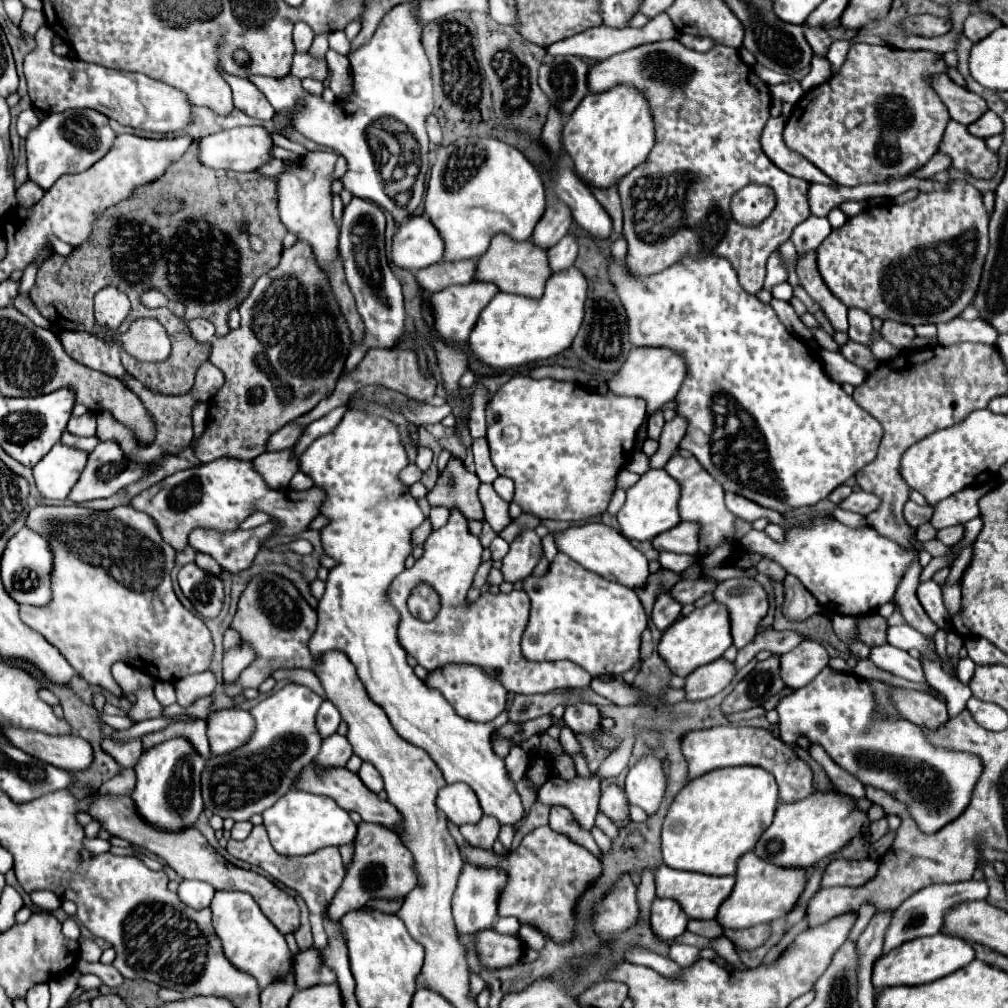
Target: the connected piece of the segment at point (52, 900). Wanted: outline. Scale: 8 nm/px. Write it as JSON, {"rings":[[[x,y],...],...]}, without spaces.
{"rings":[[[39,890],[39,892],[31,892],[31,900],[33,904],[43,910],[43,912],[53,912],[55,908],[61,906],[61,902],[57,900],[57,896],[53,892],[47,892],[47,890]]]}

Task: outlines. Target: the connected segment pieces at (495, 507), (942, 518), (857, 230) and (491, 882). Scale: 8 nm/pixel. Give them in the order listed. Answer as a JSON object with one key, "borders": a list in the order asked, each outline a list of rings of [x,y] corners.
{"borders":[[[[491,484],[479,486],[479,498],[485,508],[485,522],[489,522],[495,532],[501,532],[511,522],[509,512],[507,512],[509,502],[505,502],[501,496],[497,496],[497,492],[493,490]]],[[[993,482],[971,486],[971,488],[959,490],[951,496],[939,500],[935,504],[931,524],[935,528],[945,528],[945,526],[955,526],[955,524],[961,524],[961,522],[969,522],[971,518],[975,518],[979,514],[977,500],[989,489],[992,490],[993,486]]],[[[949,180],[951,188],[947,192],[919,192],[919,196],[911,202],[905,204],[881,204],[881,206],[867,206],[861,214],[851,216],[845,220],[845,224],[841,228],[833,228],[831,234],[821,242],[821,246],[817,248],[817,270],[823,278],[823,282],[827,284],[827,288],[831,290],[833,296],[837,296],[847,308],[861,308],[865,310],[869,316],[879,316],[881,320],[895,320],[895,322],[903,322],[903,324],[939,324],[939,322],[949,322],[955,316],[959,316],[977,296],[979,290],[979,282],[981,282],[981,272],[983,272],[983,264],[989,252],[989,214],[983,206],[983,194],[971,186],[965,180]]],[[[469,862],[463,864],[463,872],[459,876],[459,884],[453,894],[453,916],[459,934],[473,934],[493,926],[493,920],[497,916],[497,906],[499,906],[499,894],[501,888],[505,886],[505,880],[507,874],[501,868],[487,868]]]]}

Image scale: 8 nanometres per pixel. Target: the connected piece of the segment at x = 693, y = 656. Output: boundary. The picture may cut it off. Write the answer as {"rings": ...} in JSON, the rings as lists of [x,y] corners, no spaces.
{"rings":[[[711,602],[703,608],[695,608],[691,614],[681,616],[673,626],[669,626],[663,636],[661,642],[657,646],[659,656],[667,662],[667,666],[671,668],[671,672],[675,676],[689,676],[695,668],[709,664],[717,658],[723,656],[723,652],[733,644],[731,640],[731,630],[729,630],[729,616],[727,610],[717,604]]]}

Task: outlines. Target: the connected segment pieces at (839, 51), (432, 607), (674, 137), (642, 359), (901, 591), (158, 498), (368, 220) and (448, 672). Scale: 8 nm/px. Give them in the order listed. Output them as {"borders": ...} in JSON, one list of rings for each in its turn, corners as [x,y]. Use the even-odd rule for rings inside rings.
{"borders":[[[[837,40],[837,42],[831,44],[831,48],[829,48],[829,52],[827,52],[827,60],[829,60],[829,64],[831,64],[831,76],[839,74],[841,66],[843,66],[843,62],[845,62],[845,58],[847,58],[849,46],[851,46],[849,40]]],[[[421,584],[411,592],[407,606],[409,606],[409,612],[417,614],[417,618],[421,620],[433,620],[441,608],[437,592],[427,584]]],[[[665,40],[665,42],[651,42],[651,44],[641,44],[641,46],[635,46],[631,50],[625,50],[621,54],[615,54],[607,60],[601,60],[601,62],[595,62],[589,72],[587,72],[587,92],[607,92],[611,90],[613,86],[617,84],[625,84],[625,86],[635,86],[637,90],[641,90],[641,94],[645,94],[645,100],[649,102],[649,108],[651,108],[651,116],[653,116],[653,124],[655,124],[655,146],[653,150],[649,152],[647,160],[641,162],[637,168],[633,168],[623,180],[619,180],[617,188],[619,188],[619,196],[621,196],[621,202],[623,202],[623,216],[625,216],[625,226],[623,226],[623,234],[625,234],[625,240],[629,244],[629,254],[625,258],[625,264],[631,272],[637,272],[637,274],[653,274],[653,272],[661,272],[661,268],[667,268],[669,264],[677,262],[681,258],[681,254],[719,254],[719,256],[727,256],[733,264],[733,268],[737,270],[737,276],[739,276],[739,282],[741,286],[749,292],[749,294],[757,294],[761,288],[763,288],[763,280],[765,280],[765,262],[769,258],[769,254],[781,246],[785,240],[789,240],[793,228],[797,224],[801,224],[803,220],[809,218],[809,204],[805,200],[805,188],[807,188],[807,182],[801,180],[801,178],[795,178],[795,176],[789,176],[787,172],[779,170],[767,156],[765,152],[761,150],[761,144],[759,144],[759,134],[761,134],[761,128],[765,126],[765,120],[769,118],[769,106],[771,106],[771,96],[769,96],[769,88],[767,84],[753,72],[753,68],[749,68],[741,58],[739,54],[735,52],[735,48],[729,48],[729,46],[715,46],[713,50],[705,52],[705,54],[699,54],[699,52],[693,52],[689,48],[685,48],[683,44],[679,44],[679,40]],[[749,184],[765,184],[769,188],[773,188],[773,194],[775,194],[775,208],[773,212],[763,220],[759,222],[757,226],[745,226],[745,224],[739,224],[733,214],[731,214],[731,208],[729,208],[729,202],[733,198],[733,194]]],[[[635,348],[631,350],[629,358],[623,362],[619,372],[615,372],[607,380],[607,386],[617,396],[635,396],[645,400],[647,412],[653,412],[675,398],[681,380],[685,378],[685,372],[685,362],[667,348]]],[[[917,562],[913,568],[909,568],[909,576],[905,576],[905,580],[901,580],[901,588],[897,588],[897,596],[893,600],[901,608],[901,614],[909,626],[913,626],[921,634],[933,638],[939,628],[933,624],[933,620],[929,620],[929,616],[925,614],[925,610],[921,608],[921,604],[915,596],[915,590],[919,586],[919,574],[921,574],[921,566]]],[[[219,458],[177,474],[163,478],[149,490],[131,498],[129,506],[149,514],[163,536],[163,540],[177,552],[185,548],[187,536],[195,528],[209,528],[217,532],[239,530],[239,524],[253,512],[263,510],[271,514],[273,520],[283,524],[277,534],[297,534],[307,530],[309,522],[317,516],[317,504],[321,502],[321,490],[311,488],[305,492],[295,490],[269,490],[263,478],[253,470],[251,462],[235,458]]],[[[353,196],[351,202],[343,208],[341,218],[341,238],[339,238],[339,252],[343,258],[347,282],[355,294],[357,310],[365,322],[367,336],[361,346],[355,346],[351,354],[347,356],[343,376],[347,372],[353,372],[357,364],[363,360],[363,354],[367,348],[393,348],[399,338],[405,334],[405,310],[403,310],[403,294],[401,284],[393,276],[387,258],[385,258],[385,214],[383,210],[363,198]]],[[[445,664],[429,672],[425,684],[433,690],[439,690],[447,702],[457,710],[459,716],[471,722],[489,722],[497,714],[501,714],[507,706],[507,690],[505,686],[495,678],[489,676],[483,668],[475,664]]]]}

